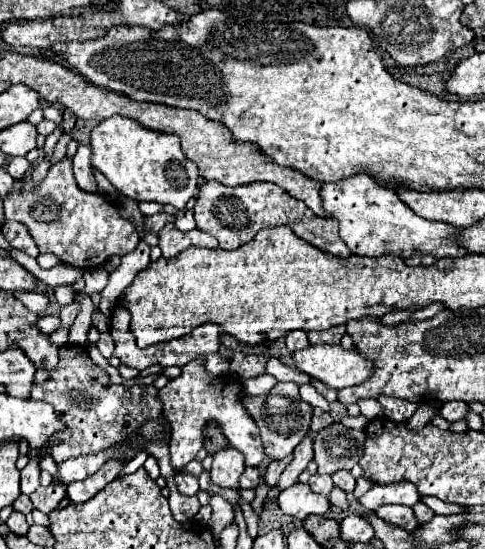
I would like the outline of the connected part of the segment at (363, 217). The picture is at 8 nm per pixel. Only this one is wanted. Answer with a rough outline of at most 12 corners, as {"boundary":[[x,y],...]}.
{"boundary":[[367,175],[325,183],[355,255],[463,257],[459,227],[417,217]]}

